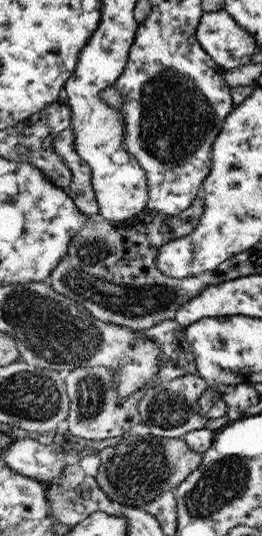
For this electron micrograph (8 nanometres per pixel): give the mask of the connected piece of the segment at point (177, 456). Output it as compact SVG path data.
M124 435L115 446L100 451L101 461L95 483L111 501L145 508L165 491L174 490L203 462L202 453L193 451L183 438Z

